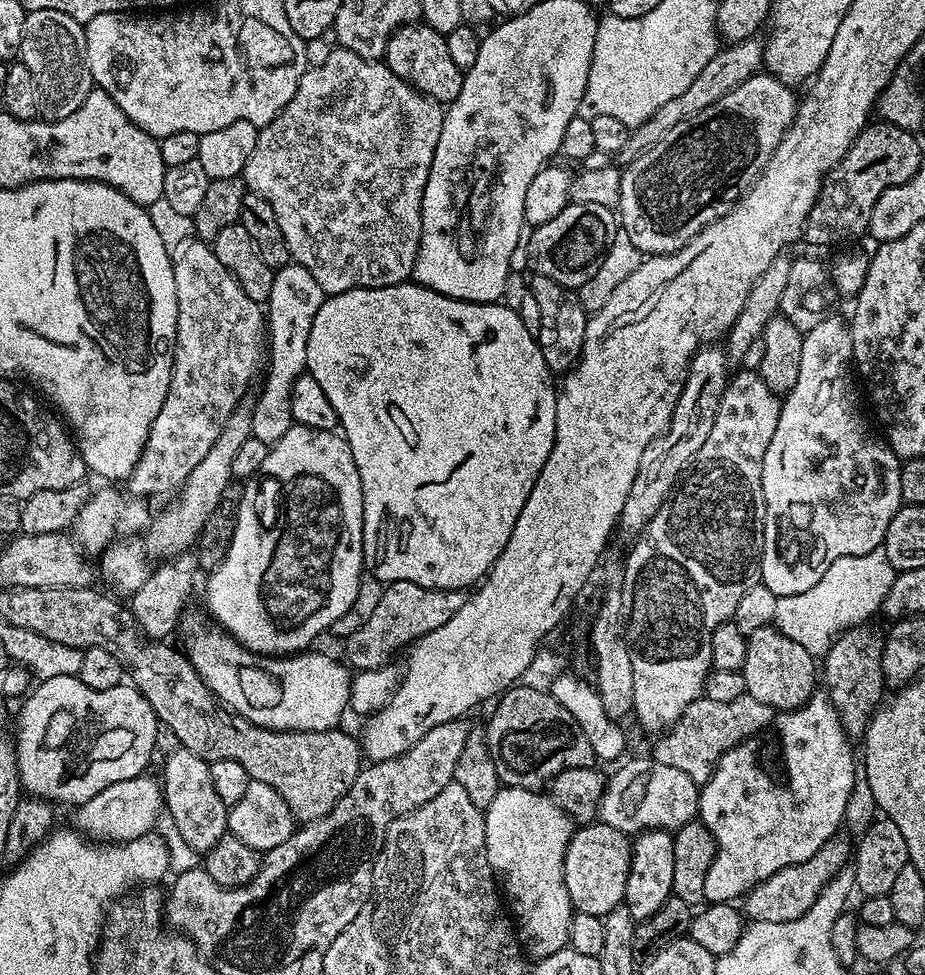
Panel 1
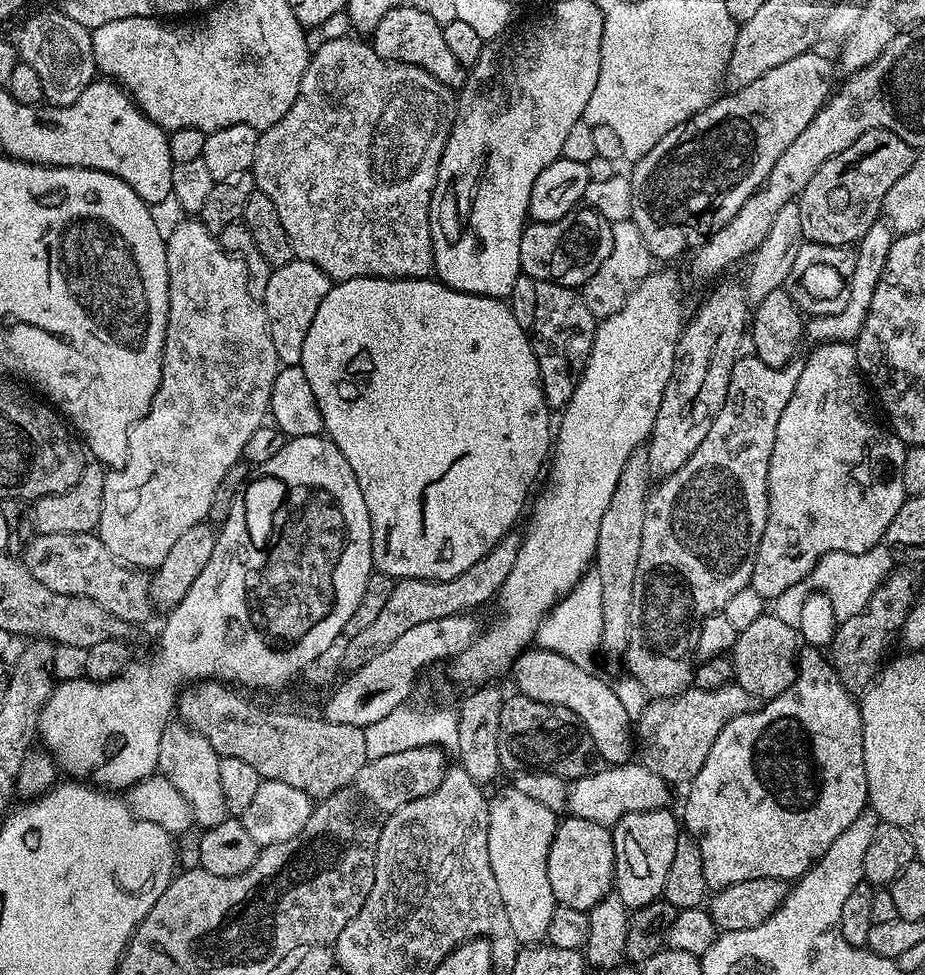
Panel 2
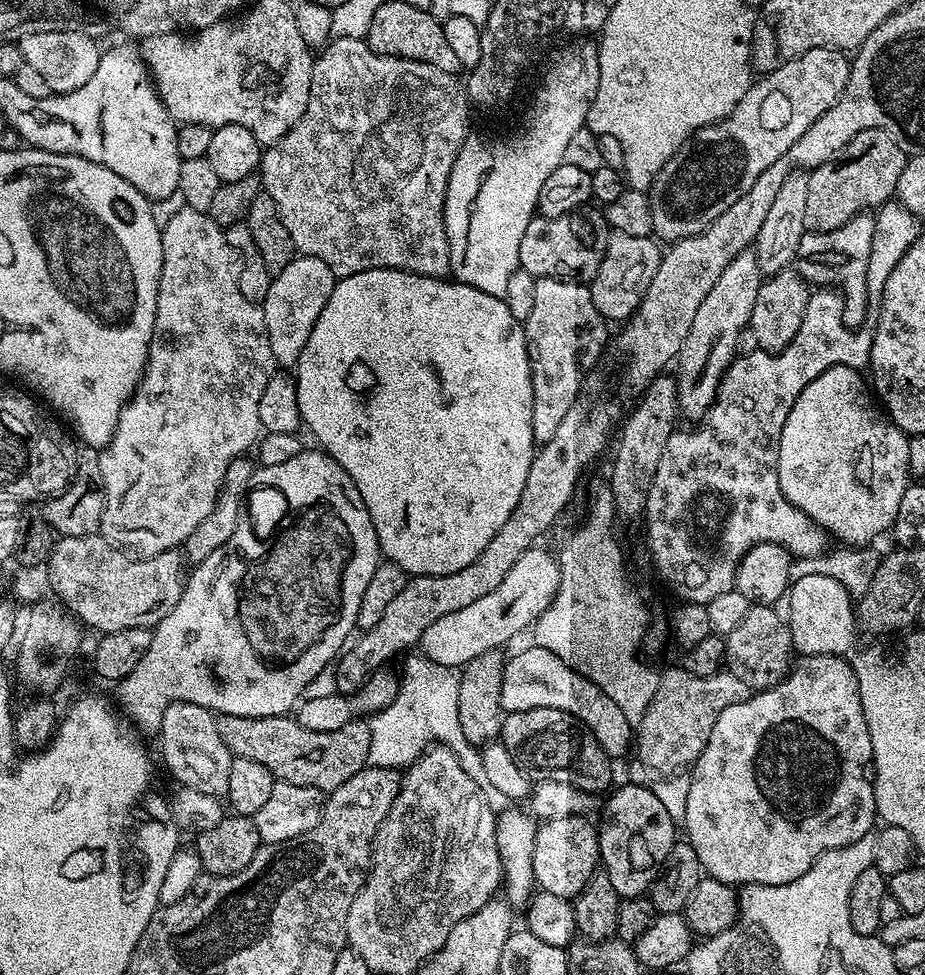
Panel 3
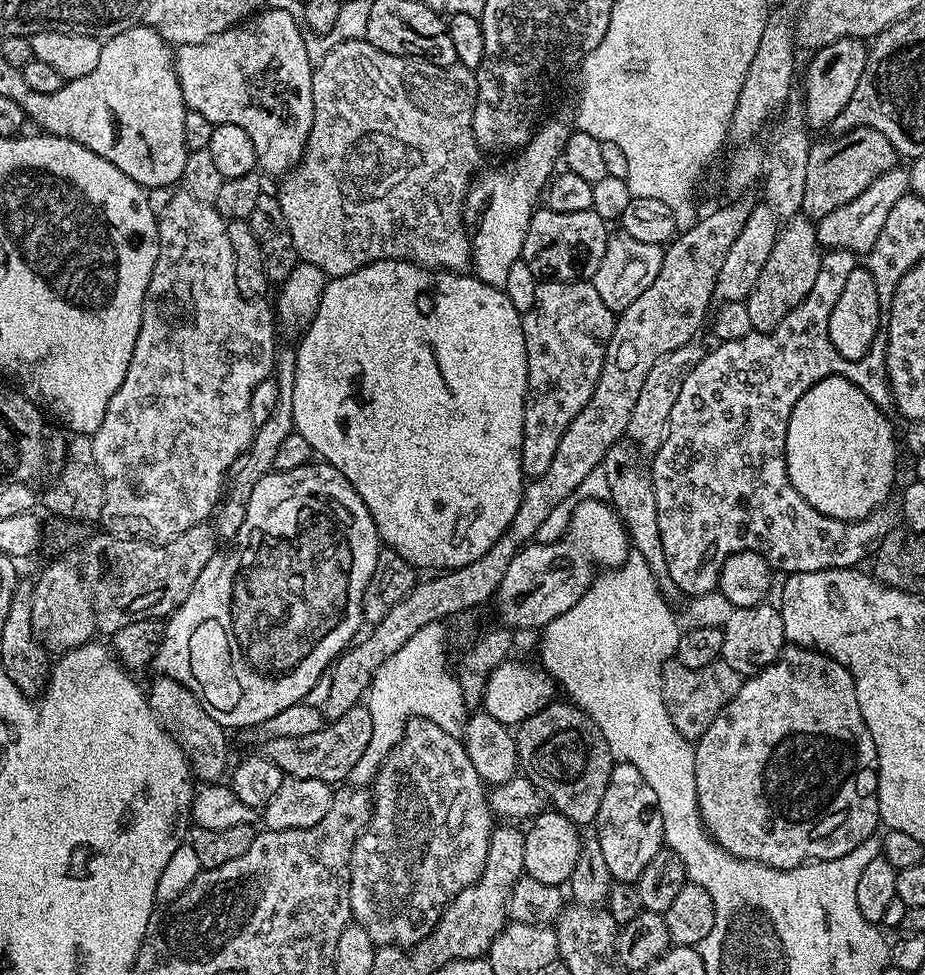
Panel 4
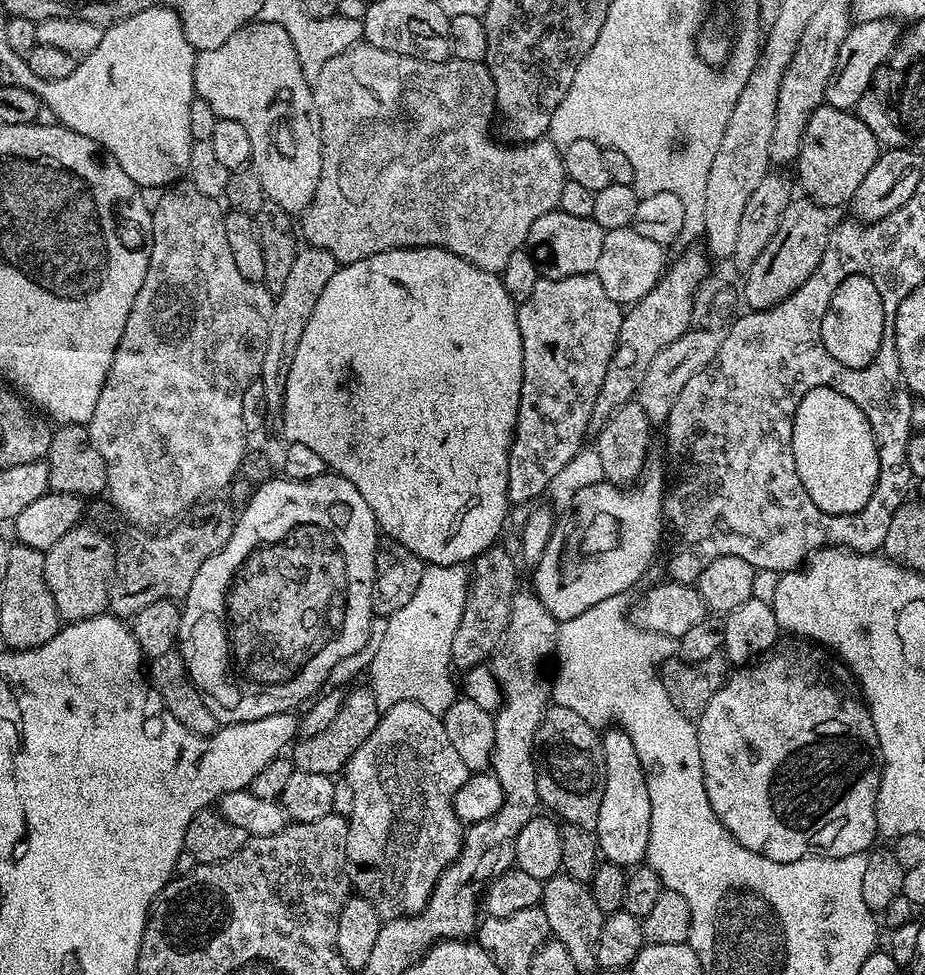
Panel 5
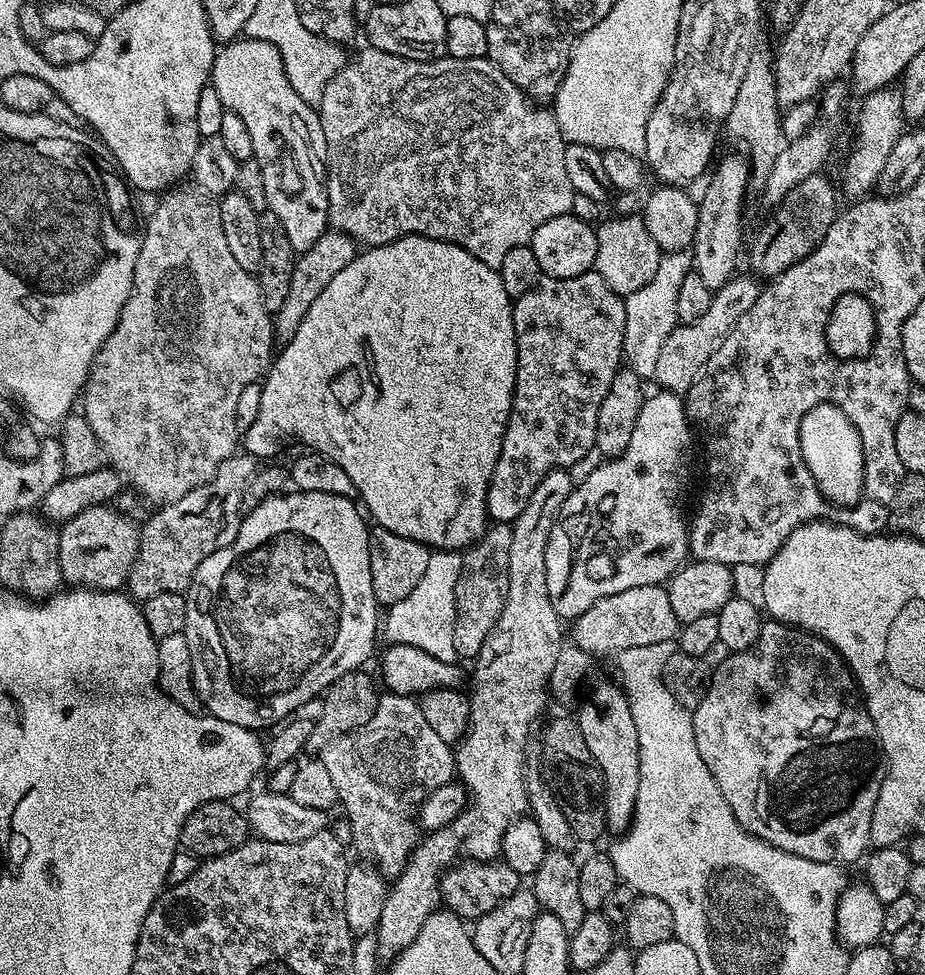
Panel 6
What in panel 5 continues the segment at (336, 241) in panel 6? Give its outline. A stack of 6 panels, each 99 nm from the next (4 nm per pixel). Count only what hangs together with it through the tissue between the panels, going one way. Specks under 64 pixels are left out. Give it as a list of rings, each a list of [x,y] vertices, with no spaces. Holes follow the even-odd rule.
[[[301,247],[294,258],[294,266],[290,266],[290,275],[286,277],[282,290],[275,293],[270,314],[270,331],[266,333],[266,354],[262,354],[262,370],[258,381],[264,388],[269,413],[279,413],[284,407],[286,378],[290,374],[290,362],[294,362],[302,330],[308,328],[310,314],[314,314],[314,306],[318,303],[322,290],[326,290],[326,282],[334,278],[337,267],[336,260],[326,250]]]

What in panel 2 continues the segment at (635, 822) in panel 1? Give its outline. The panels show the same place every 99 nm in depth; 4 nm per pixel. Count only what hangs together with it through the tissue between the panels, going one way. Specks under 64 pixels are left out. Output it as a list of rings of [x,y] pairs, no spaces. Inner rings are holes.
[[[639,762],[604,766],[591,776],[583,776],[568,784],[567,811],[578,818],[586,818],[586,822],[611,826],[628,812],[668,808],[668,792],[668,783]]]

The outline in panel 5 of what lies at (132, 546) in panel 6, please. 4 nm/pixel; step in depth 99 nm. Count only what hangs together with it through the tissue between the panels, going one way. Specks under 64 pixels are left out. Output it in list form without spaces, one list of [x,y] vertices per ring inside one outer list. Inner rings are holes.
[[[71,528],[44,553],[46,586],[54,598],[61,621],[85,620],[101,615],[108,607],[108,588],[116,571],[116,544],[96,528]]]

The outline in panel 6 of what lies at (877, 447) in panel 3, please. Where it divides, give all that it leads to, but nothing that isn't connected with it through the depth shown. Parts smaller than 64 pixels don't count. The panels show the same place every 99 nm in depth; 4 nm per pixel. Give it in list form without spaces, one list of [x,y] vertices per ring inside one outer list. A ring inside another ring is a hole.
[[[825,402],[814,406],[805,414],[800,423],[800,445],[802,458],[806,458],[806,466],[818,486],[818,490],[833,506],[851,506],[860,503],[860,495],[864,493],[864,447],[860,431],[850,422],[850,418],[837,404]]]

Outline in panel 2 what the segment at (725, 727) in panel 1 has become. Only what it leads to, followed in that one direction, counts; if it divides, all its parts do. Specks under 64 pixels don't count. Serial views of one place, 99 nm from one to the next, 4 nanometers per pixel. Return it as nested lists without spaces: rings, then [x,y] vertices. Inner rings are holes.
[[[735,682],[714,690],[689,686],[679,696],[649,699],[634,724],[639,763],[661,776],[669,786],[687,785],[698,770],[702,770],[702,762],[706,762],[714,738],[718,738],[726,722],[752,712],[756,707],[756,696],[750,694],[750,690],[742,690],[742,686]]]

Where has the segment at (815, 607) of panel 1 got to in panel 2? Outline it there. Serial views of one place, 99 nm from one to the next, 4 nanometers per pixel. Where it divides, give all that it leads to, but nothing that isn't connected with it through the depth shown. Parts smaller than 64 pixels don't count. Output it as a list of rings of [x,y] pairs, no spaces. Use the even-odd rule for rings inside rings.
[[[883,542],[862,554],[831,552],[819,560],[812,573],[804,579],[803,584],[790,586],[790,590],[782,590],[782,594],[776,596],[774,614],[778,618],[782,618],[782,622],[793,626],[799,625],[804,597],[811,590],[830,598],[830,606],[834,608],[837,621],[854,618],[854,614],[858,614],[858,610],[862,610],[866,606],[866,602],[870,602],[874,590],[878,590],[882,581],[892,573],[893,567],[892,551]]]

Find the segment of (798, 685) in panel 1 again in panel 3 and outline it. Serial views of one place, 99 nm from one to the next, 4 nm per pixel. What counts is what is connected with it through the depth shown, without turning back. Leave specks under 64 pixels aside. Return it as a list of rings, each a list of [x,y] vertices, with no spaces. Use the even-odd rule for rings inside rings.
[[[757,604],[749,607],[746,618],[730,630],[724,641],[724,663],[727,671],[732,672],[742,682],[746,682],[749,690],[772,688],[782,682],[793,667],[794,649],[792,635],[788,629],[787,619],[776,613],[775,607]]]

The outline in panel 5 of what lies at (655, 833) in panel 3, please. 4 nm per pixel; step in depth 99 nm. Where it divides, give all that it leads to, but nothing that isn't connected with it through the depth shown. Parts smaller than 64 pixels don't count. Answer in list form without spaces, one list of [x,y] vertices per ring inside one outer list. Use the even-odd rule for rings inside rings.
[[[612,726],[603,733],[602,750],[606,762],[606,786],[602,794],[602,807],[598,810],[598,826],[594,833],[596,846],[599,855],[607,863],[636,866],[647,857],[650,840],[650,790],[646,790],[646,774],[642,770],[638,750],[634,750],[634,742],[630,742],[630,734],[626,734],[623,728]]]

